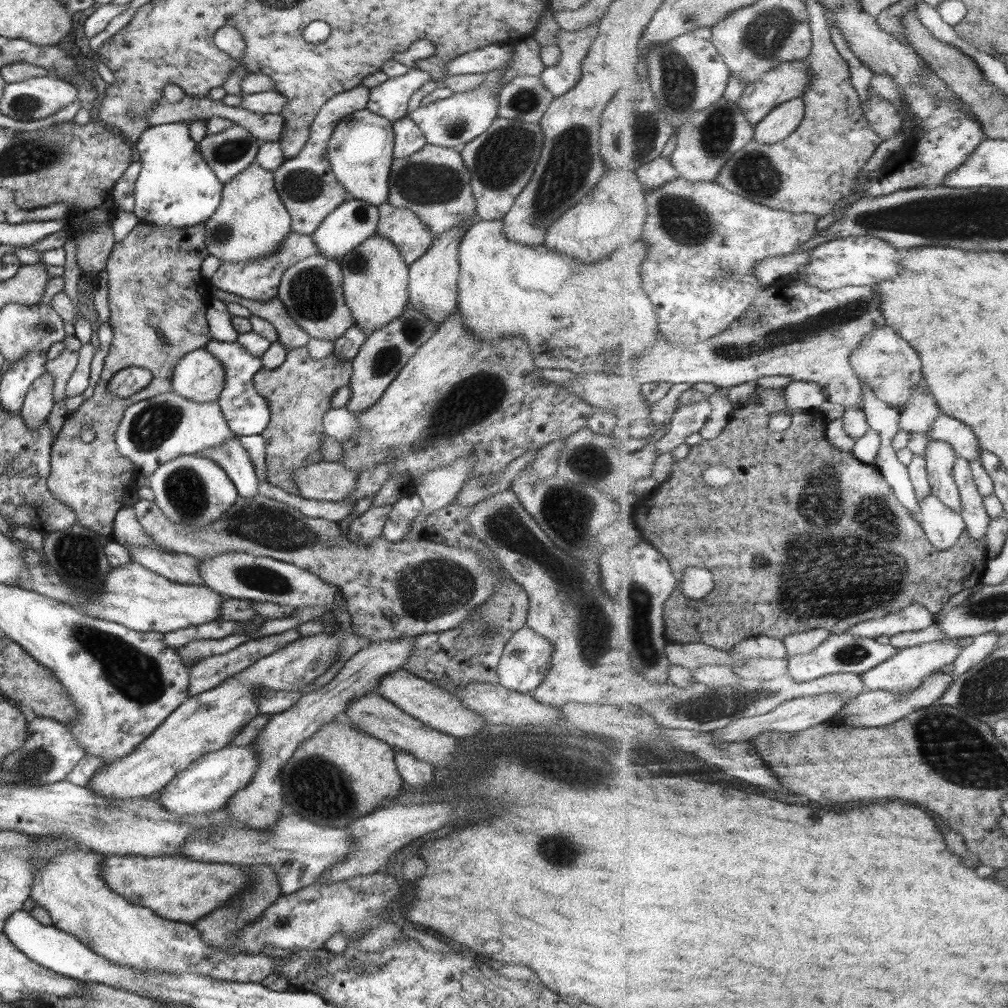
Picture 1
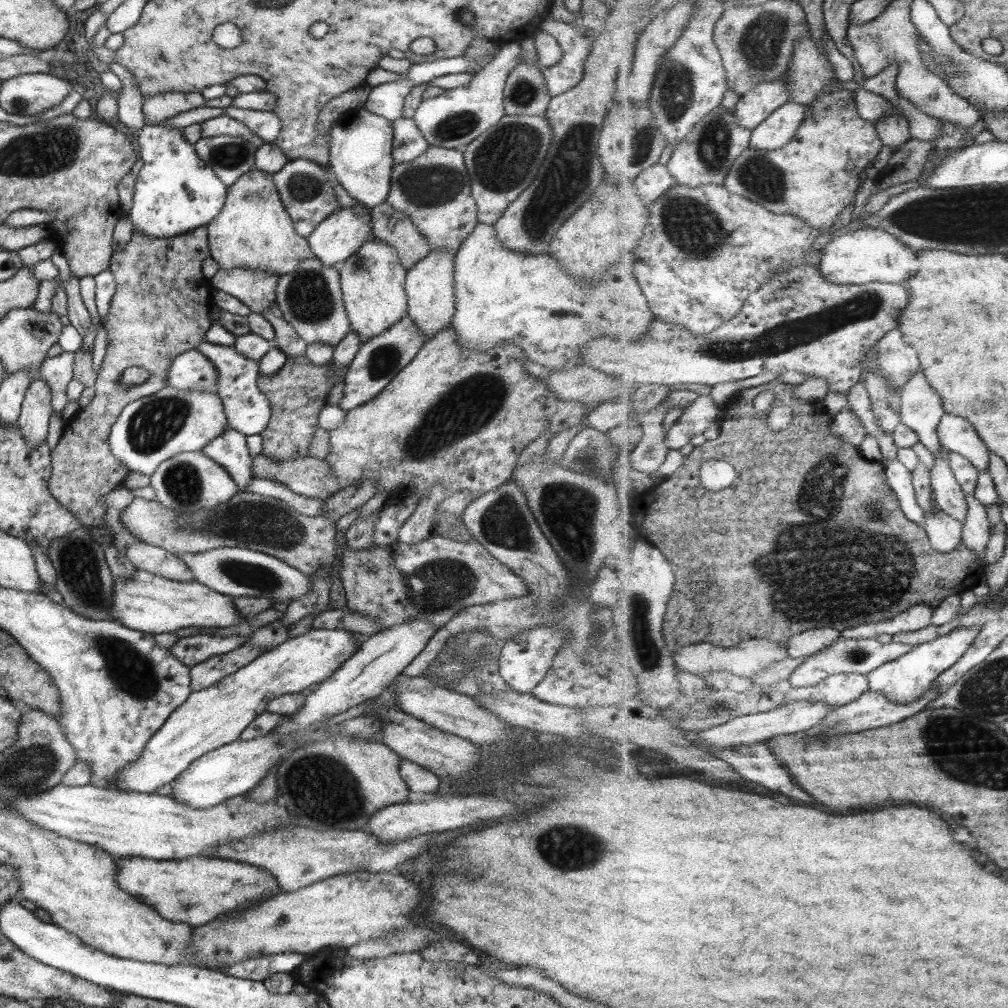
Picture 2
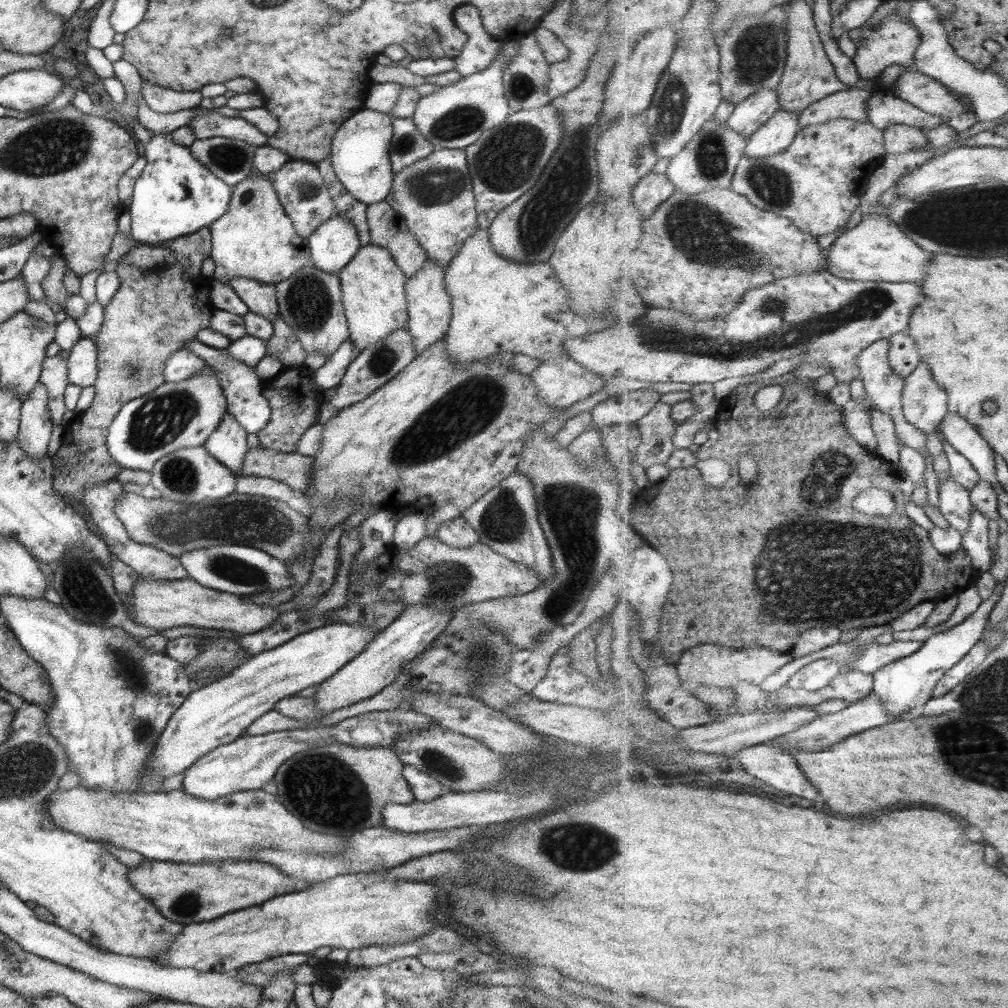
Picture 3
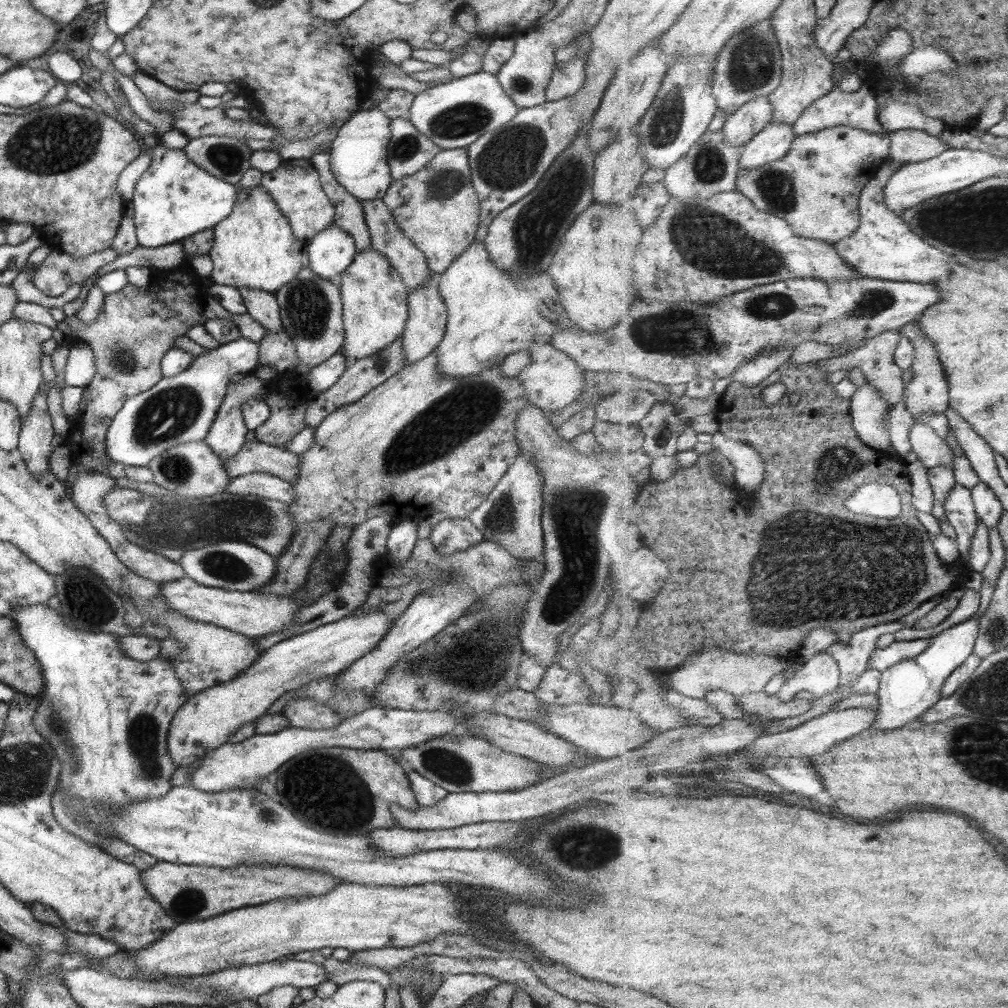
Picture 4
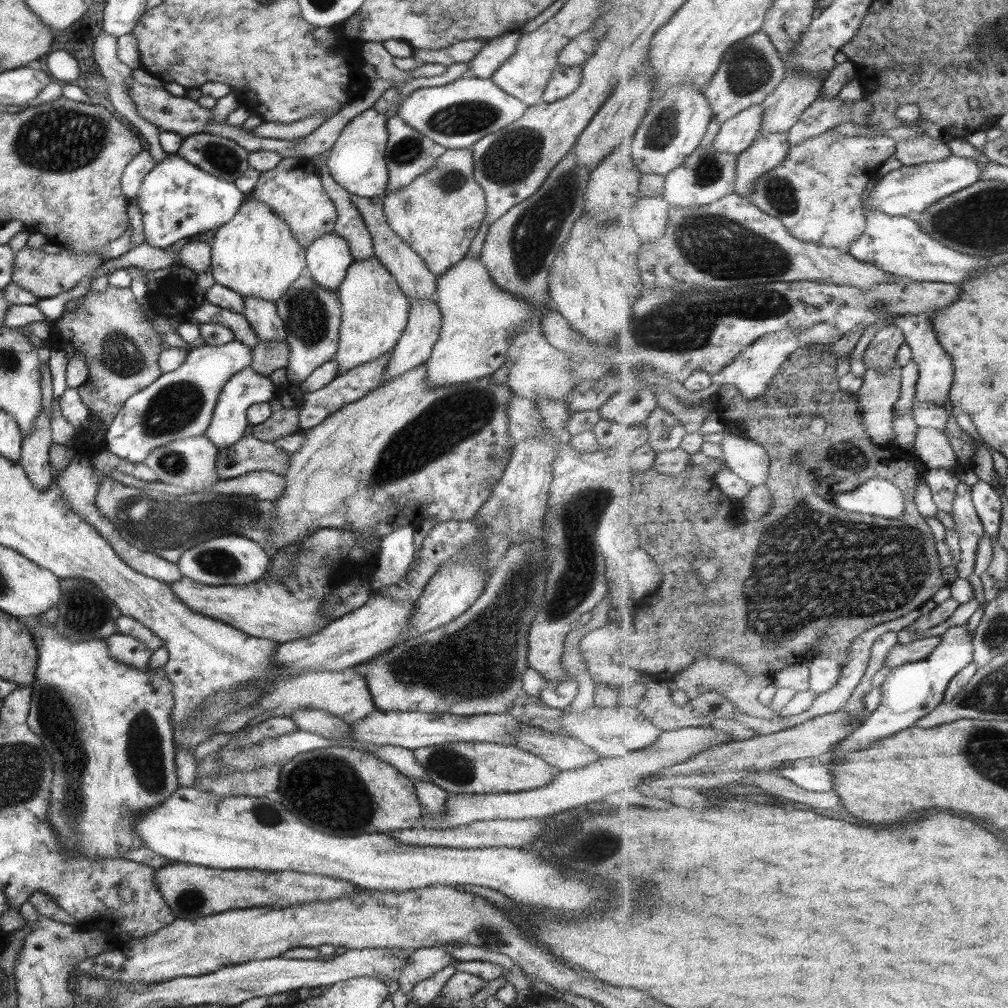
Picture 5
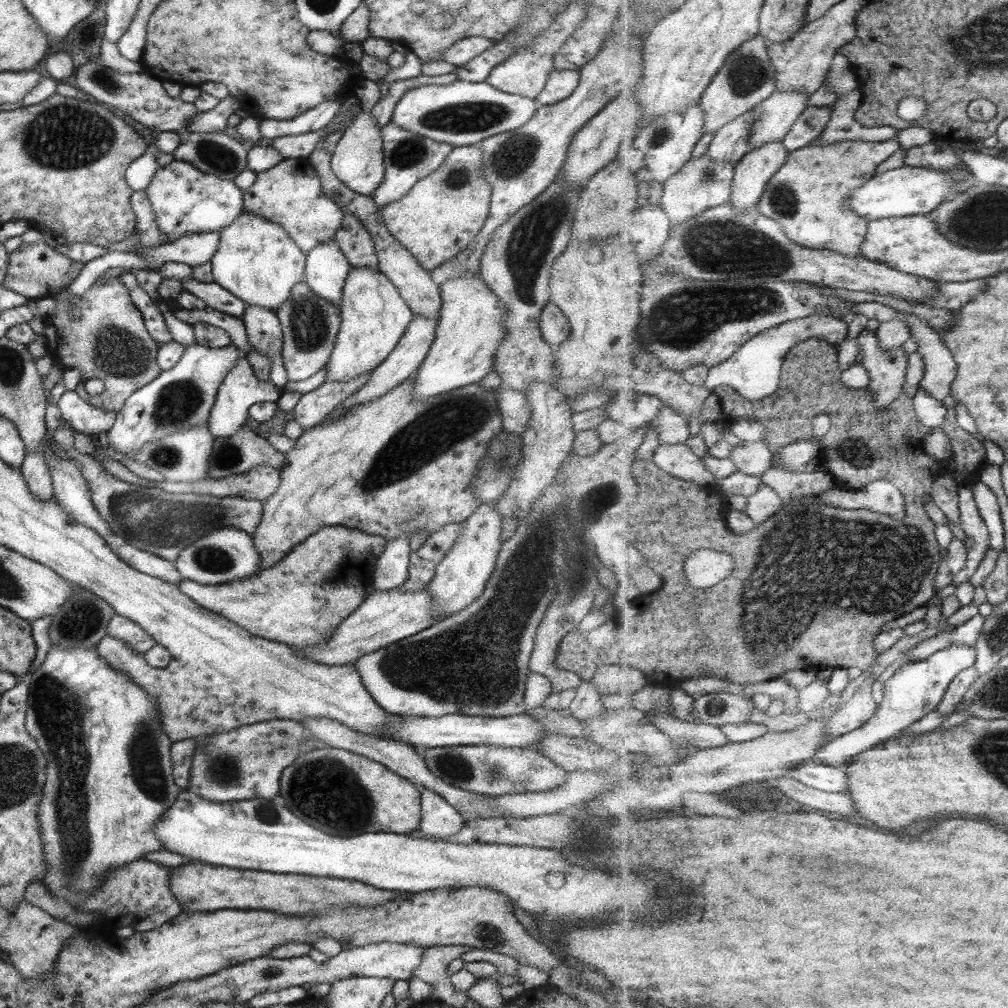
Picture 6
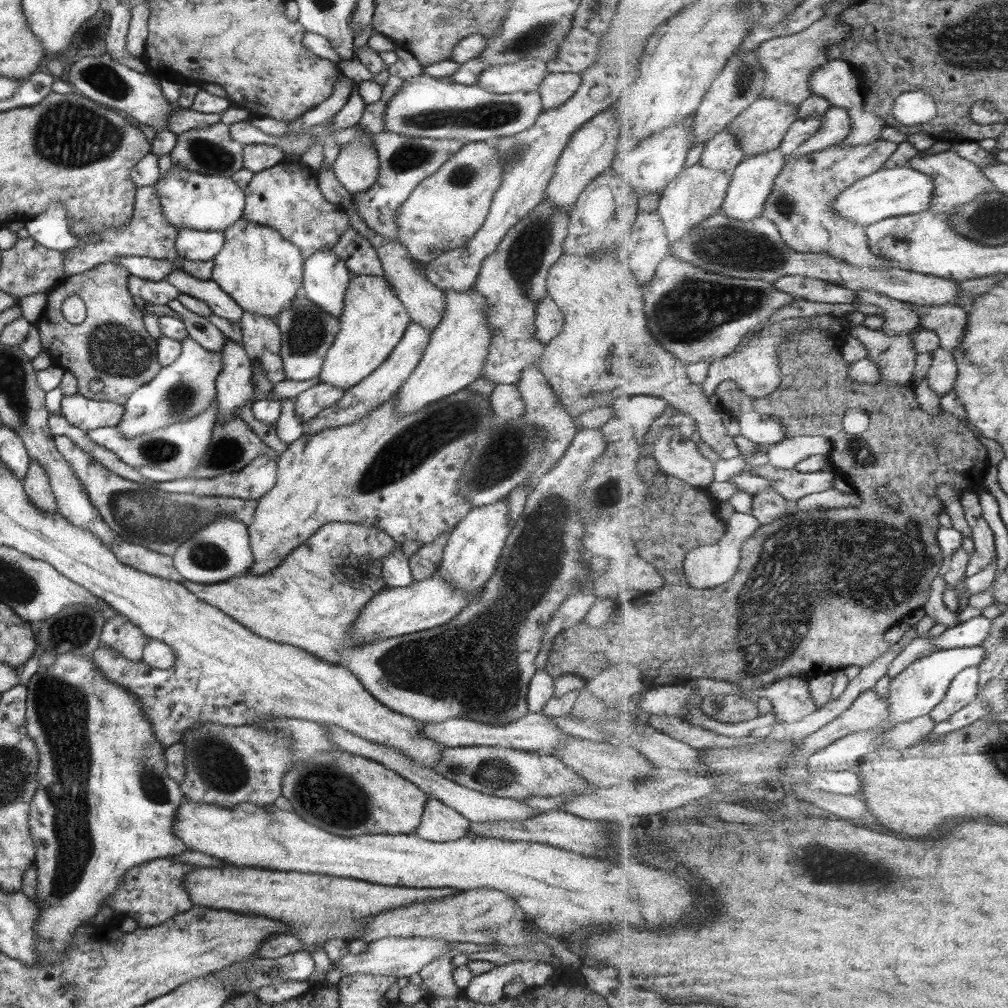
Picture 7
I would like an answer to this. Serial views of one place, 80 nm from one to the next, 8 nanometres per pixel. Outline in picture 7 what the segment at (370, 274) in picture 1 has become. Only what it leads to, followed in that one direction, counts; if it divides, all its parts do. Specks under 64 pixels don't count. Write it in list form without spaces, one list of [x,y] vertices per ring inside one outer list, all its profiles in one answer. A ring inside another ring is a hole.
[[[352,276],[345,290],[338,322],[339,330],[325,354],[318,377],[321,383],[348,389],[387,359],[410,324],[410,319],[383,278]]]

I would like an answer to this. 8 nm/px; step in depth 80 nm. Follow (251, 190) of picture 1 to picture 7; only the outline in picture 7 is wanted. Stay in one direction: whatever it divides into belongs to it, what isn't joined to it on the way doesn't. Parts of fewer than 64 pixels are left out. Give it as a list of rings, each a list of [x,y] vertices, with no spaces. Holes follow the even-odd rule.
[[[239,217],[224,231],[221,248],[212,258],[211,281],[219,286],[242,312],[274,319],[291,304],[302,286],[304,258],[300,250],[275,229]]]

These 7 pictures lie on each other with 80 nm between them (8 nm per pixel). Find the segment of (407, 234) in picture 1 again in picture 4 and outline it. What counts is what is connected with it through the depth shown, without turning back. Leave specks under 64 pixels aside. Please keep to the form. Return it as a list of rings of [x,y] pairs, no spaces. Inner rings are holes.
[[[382,199],[359,200],[364,214],[364,221],[370,236],[369,248],[380,252],[388,263],[399,273],[406,292],[411,292],[413,288],[421,286],[427,280],[430,270],[426,265],[425,255],[409,240],[403,231],[397,228],[392,214],[387,210]]]

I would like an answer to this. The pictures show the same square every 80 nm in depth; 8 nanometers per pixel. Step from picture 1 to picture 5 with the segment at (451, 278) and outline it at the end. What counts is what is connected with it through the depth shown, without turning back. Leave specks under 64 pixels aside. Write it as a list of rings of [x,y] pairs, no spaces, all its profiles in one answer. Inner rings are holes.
[[[411,299],[407,325],[403,329],[399,341],[390,351],[389,362],[383,371],[384,382],[402,372],[411,370],[411,368],[423,365],[429,359],[433,345],[437,343],[440,328],[441,314],[436,306],[435,299],[433,302],[431,299]]]

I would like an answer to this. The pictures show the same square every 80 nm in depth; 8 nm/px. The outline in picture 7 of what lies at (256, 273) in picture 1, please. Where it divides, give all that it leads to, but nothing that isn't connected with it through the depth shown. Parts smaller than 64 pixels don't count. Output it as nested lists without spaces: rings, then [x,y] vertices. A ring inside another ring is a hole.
[[[242,312],[238,325],[242,334],[242,348],[247,358],[261,365],[267,380],[272,384],[285,379],[279,356],[280,330],[275,320],[251,312]]]

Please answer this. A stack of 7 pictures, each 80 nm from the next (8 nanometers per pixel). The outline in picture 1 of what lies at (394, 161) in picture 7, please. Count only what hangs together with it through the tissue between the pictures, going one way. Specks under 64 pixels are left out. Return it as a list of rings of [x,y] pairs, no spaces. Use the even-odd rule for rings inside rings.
[[[406,116],[393,121],[392,129],[394,134],[394,147],[392,150],[394,159],[409,156],[426,144],[423,133],[418,129],[418,126]]]

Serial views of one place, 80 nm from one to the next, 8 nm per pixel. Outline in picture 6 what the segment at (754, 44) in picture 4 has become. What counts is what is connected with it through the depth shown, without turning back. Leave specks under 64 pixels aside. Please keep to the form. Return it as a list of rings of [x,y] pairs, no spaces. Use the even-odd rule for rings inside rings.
[[[759,34],[754,39],[733,51],[721,71],[715,76],[712,84],[707,87],[700,100],[700,107],[706,112],[704,133],[714,132],[723,128],[727,123],[752,111],[758,104],[767,100],[776,91],[776,68],[768,51],[768,40]]]

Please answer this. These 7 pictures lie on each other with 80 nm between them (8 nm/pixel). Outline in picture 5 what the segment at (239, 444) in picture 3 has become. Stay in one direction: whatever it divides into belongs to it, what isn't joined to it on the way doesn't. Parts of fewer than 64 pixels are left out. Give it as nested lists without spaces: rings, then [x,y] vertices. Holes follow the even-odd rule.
[[[250,366],[236,372],[224,384],[219,393],[209,427],[204,432],[205,438],[215,445],[217,450],[235,444],[244,435],[246,428],[249,426],[246,422],[247,408],[255,403],[267,403],[268,400],[274,398],[276,392],[277,387],[273,386],[268,377],[262,377],[260,374],[253,372]]]

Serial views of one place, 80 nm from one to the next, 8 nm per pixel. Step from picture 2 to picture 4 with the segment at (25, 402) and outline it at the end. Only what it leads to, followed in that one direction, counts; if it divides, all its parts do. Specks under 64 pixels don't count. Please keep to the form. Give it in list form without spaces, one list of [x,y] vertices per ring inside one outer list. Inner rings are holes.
[[[38,390],[31,400],[27,416],[23,416],[23,420],[20,420],[16,446],[27,471],[40,475],[47,470],[47,458],[52,452],[50,442],[53,435],[46,407],[46,395]]]

